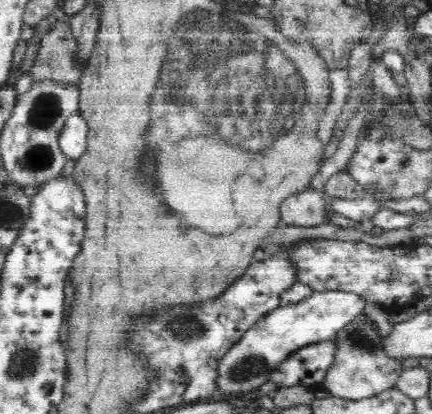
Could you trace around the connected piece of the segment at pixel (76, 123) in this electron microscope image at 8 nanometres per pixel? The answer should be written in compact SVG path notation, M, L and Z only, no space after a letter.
M79 113L69 116L60 133L58 146L67 159L79 161L83 157L88 140L88 123Z

